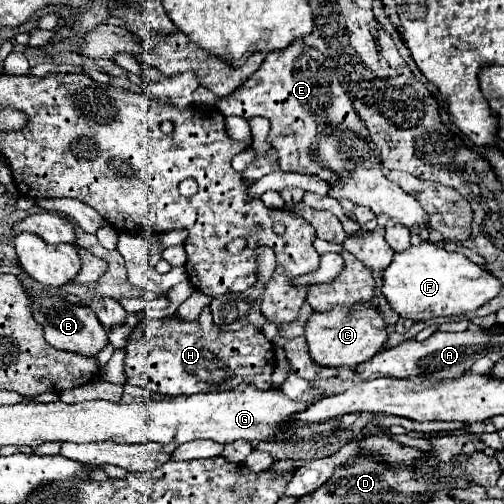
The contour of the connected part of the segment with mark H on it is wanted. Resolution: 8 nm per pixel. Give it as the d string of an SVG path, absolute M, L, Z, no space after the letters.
M204 308L200 320L182 322L176 316L152 320L144 332L144 320L132 330L126 346L126 378L128 384L142 386L162 396L198 394L198 392L226 392L246 382L258 390L272 388L274 346L254 326L244 326L240 332L222 332Z

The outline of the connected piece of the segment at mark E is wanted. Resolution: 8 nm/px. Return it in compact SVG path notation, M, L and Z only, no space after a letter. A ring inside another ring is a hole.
M296 40L290 48L282 52L270 52L264 58L262 66L238 88L238 92L230 94L216 102L224 116L238 114L242 118L250 116L264 116L270 120L268 144L278 152L278 164L284 172L298 172L298 174L316 174L328 184L340 180L336 172L332 172L318 156L314 154L312 146L332 130L352 132L362 136L362 120L358 118L352 100L344 92L338 78L328 68L326 60L320 52L310 50L304 40Z

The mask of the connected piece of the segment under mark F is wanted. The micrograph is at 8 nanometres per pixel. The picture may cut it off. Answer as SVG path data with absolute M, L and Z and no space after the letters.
M424 242L410 246L406 252L396 252L392 264L384 270L384 296L388 304L402 316L414 322L438 316L460 316L488 304L502 292L502 284L488 270L470 262L464 254L446 252L444 248Z

